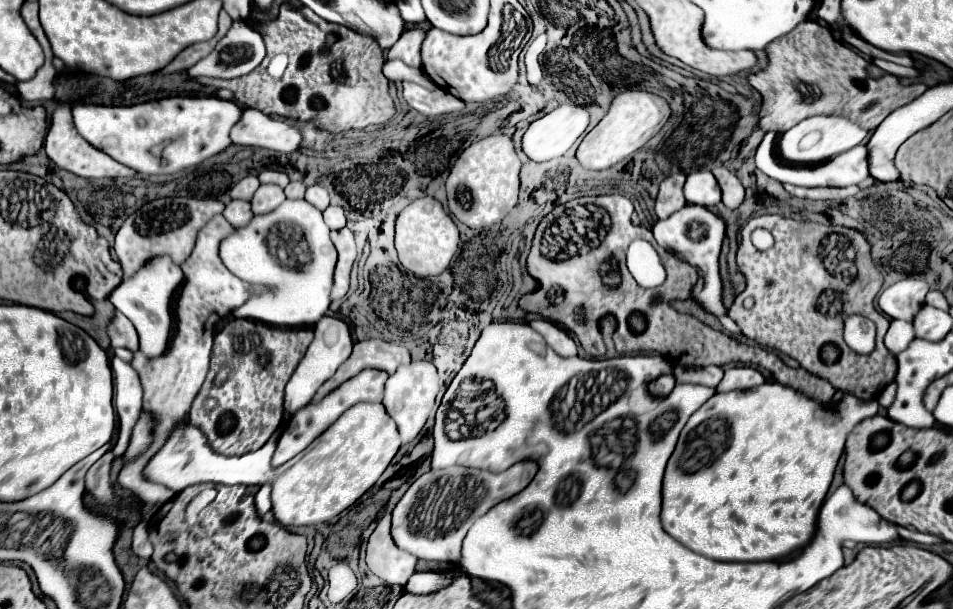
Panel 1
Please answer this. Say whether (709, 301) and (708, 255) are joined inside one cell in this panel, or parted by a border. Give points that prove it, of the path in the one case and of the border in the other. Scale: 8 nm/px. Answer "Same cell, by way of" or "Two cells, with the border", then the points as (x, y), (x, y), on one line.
Same cell, by way of (711, 278)

